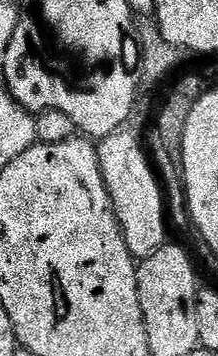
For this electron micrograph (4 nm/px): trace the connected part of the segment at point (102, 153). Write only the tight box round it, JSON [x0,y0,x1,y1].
[97,127,167,258]

